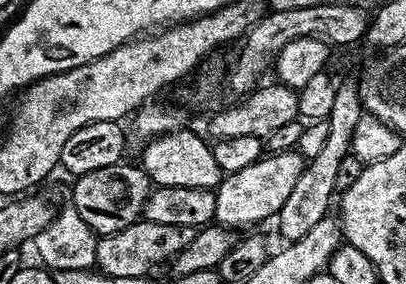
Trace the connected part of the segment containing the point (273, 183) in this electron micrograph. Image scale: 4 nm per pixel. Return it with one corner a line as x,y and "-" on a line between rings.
297,149
267,153
256,164
240,168
240,172
226,174
216,187
218,195
217,225
239,228
254,226
265,218
273,219
284,208
296,180
300,180
304,159

